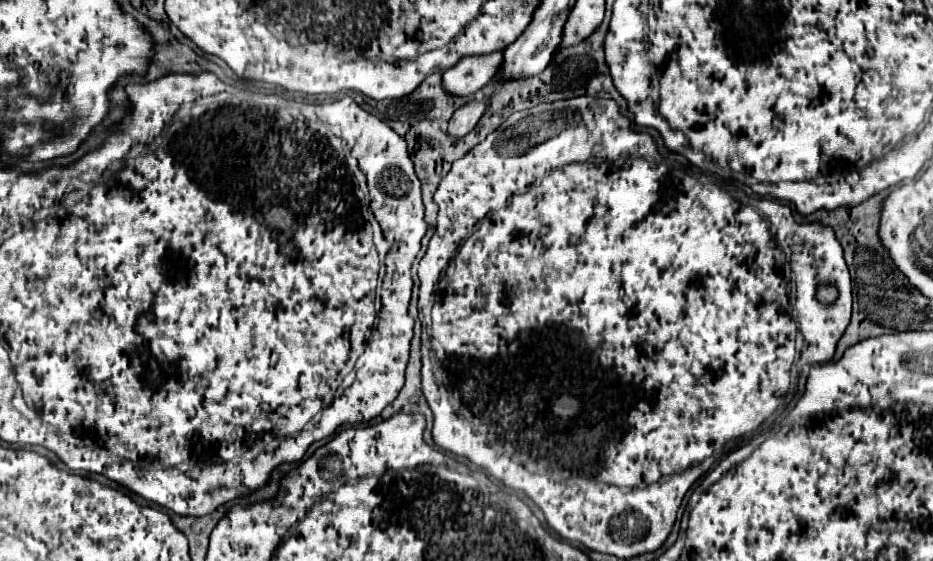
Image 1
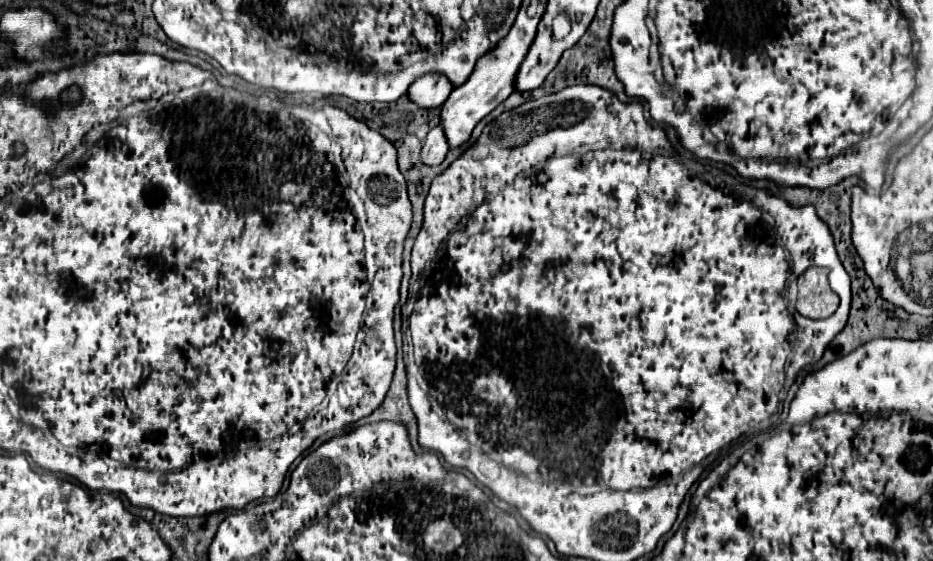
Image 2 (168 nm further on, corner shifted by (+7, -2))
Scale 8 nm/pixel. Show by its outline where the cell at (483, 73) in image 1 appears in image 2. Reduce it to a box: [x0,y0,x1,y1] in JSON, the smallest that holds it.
[406,73,452,109]

